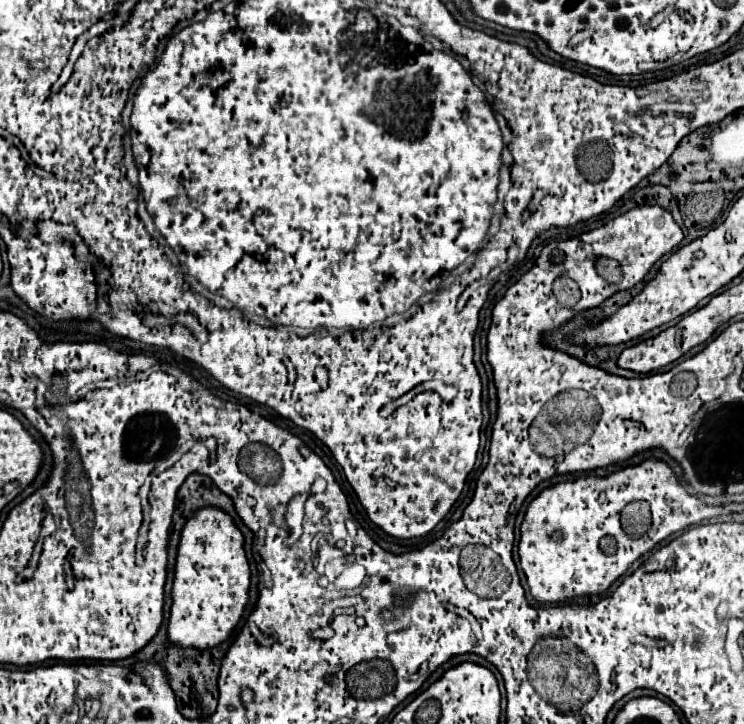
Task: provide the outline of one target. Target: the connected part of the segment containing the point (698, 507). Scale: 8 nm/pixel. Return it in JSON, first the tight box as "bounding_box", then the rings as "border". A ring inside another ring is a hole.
{"bounding_box":[519,460,719,604],"border":[[[645,460],[635,468],[625,468],[605,478],[589,476],[579,478],[575,482],[561,482],[541,490],[539,496],[535,496],[535,500],[529,504],[529,510],[521,524],[521,542],[519,542],[521,568],[527,576],[531,596],[541,604],[561,604],[571,598],[605,594],[609,586],[619,576],[623,576],[637,558],[653,550],[653,546],[659,544],[663,538],[693,524],[701,524],[703,520],[719,516],[719,510],[709,510],[703,506],[707,504],[697,502],[693,496],[689,496],[677,484],[677,478],[669,470],[669,466],[659,460]],[[603,536],[615,538],[617,550],[613,554],[605,554],[601,550],[599,542]]]}

